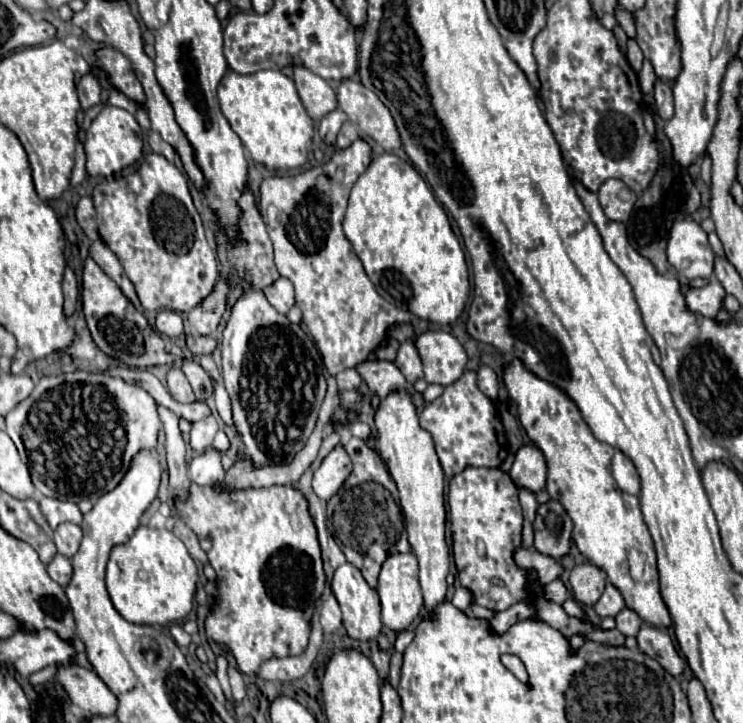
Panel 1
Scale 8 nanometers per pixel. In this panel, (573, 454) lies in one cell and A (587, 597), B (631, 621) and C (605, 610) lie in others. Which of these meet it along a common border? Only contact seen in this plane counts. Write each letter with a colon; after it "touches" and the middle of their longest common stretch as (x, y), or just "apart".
A: touches (598, 566)
B: touches (636, 613)
C: touches (619, 591)

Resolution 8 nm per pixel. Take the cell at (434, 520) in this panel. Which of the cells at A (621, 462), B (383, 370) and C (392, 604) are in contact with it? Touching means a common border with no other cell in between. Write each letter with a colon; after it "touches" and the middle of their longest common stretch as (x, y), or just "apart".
A: apart
B: touches (394, 392)
C: touches (418, 581)

